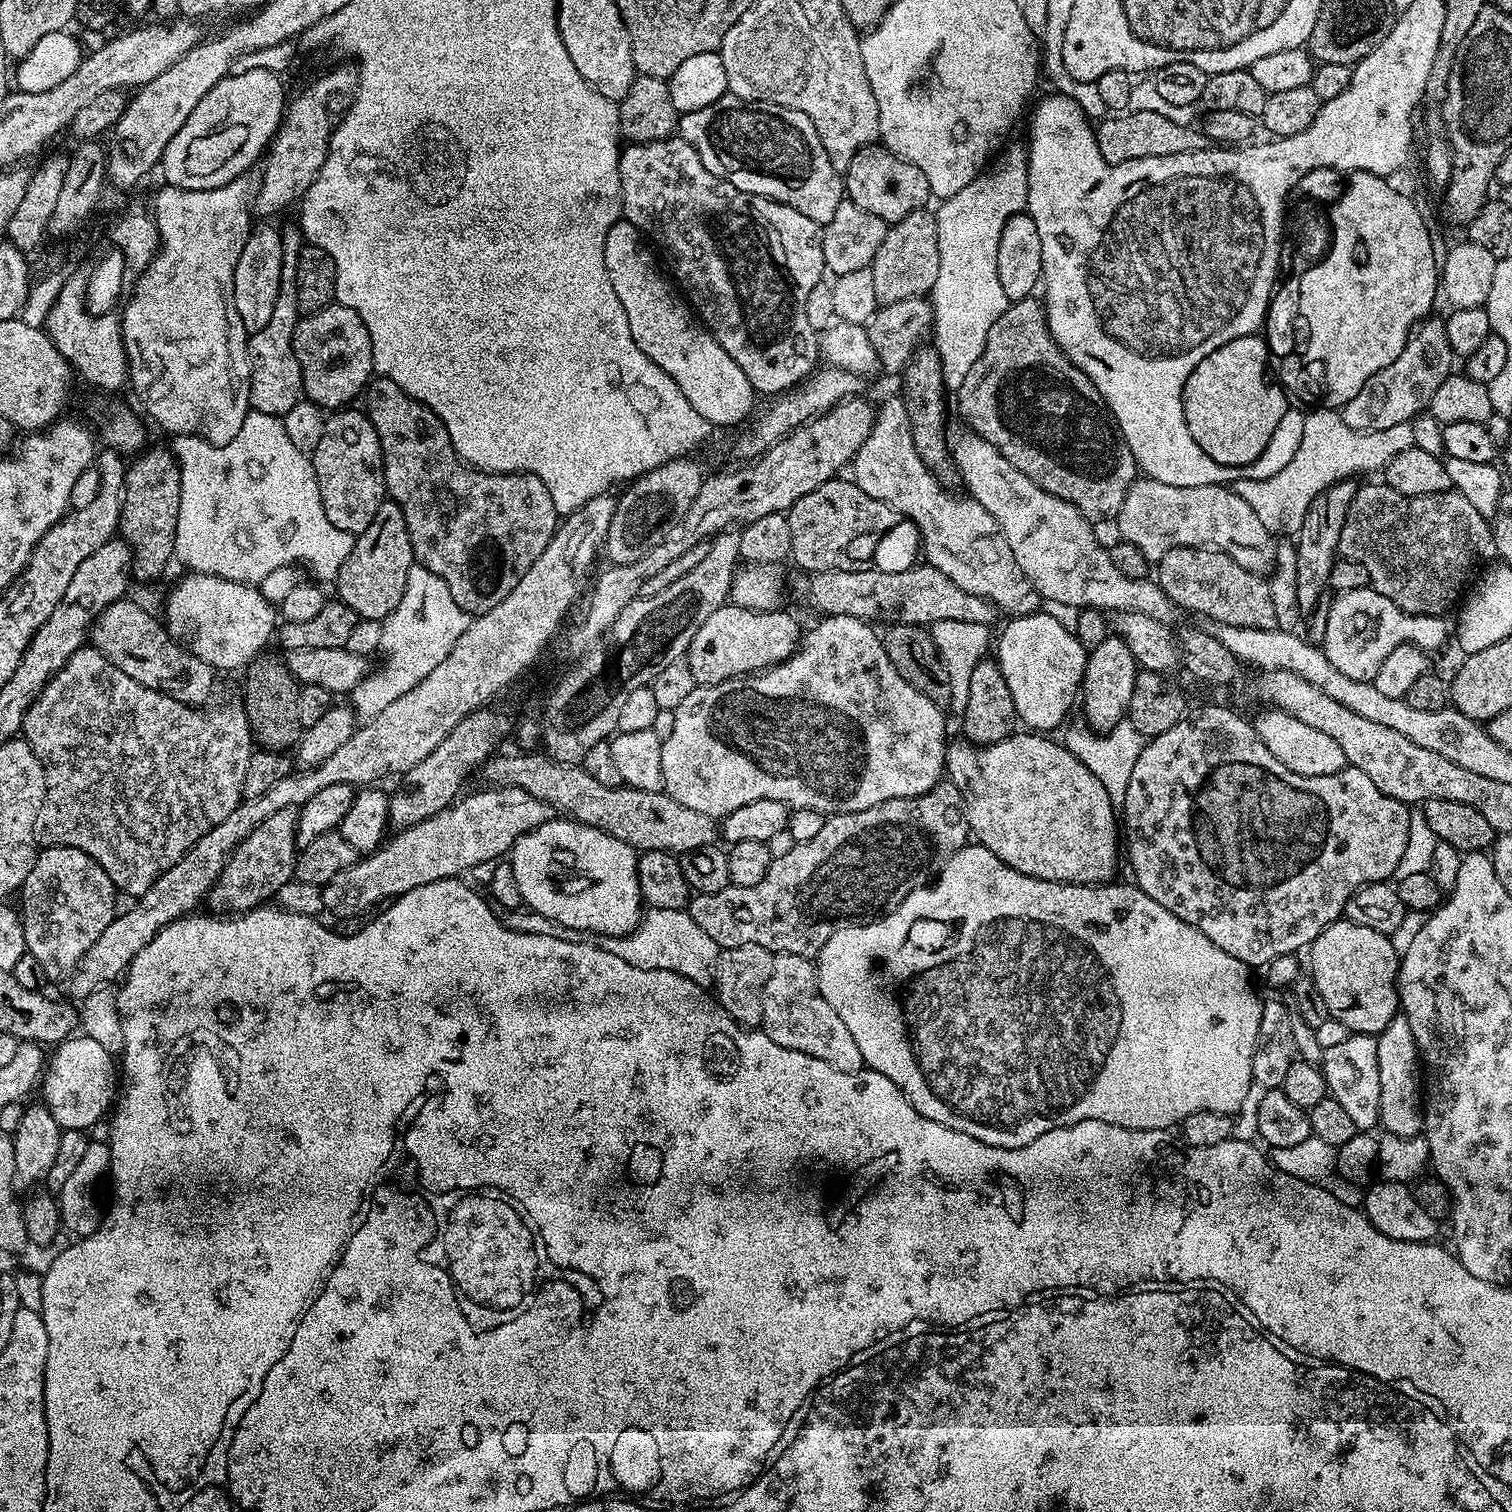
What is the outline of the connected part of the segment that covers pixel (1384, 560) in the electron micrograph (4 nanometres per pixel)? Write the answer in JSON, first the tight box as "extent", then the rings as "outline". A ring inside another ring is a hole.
{"extent":[1340,482,1493,617],"outline":[[[1383,482],[1357,487],[1356,497],[1348,511],[1346,526],[1340,539],[1345,560],[1358,562],[1366,570],[1368,583],[1378,594],[1390,598],[1411,616],[1443,617],[1444,611],[1461,599],[1464,583],[1479,556],[1493,551],[1492,528],[1489,517],[1478,514],[1470,498],[1455,490],[1431,492],[1421,496],[1403,496]]]}

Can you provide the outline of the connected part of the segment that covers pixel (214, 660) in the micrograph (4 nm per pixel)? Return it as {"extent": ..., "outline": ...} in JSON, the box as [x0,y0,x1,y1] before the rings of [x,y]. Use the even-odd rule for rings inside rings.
{"extent":[165,573,278,671],"outline":[[[187,573],[172,590],[166,600],[165,628],[176,640],[187,642],[189,651],[202,658],[217,671],[243,669],[252,662],[263,648],[270,634],[275,631],[278,616],[273,606],[261,591],[245,581],[225,580],[209,573]]]}

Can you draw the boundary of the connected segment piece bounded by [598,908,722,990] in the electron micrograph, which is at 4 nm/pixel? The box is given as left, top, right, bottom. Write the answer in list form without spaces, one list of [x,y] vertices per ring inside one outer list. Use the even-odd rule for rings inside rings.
[[[648,908],[641,915],[636,929],[627,936],[599,937],[598,946],[610,954],[618,954],[622,962],[638,966],[642,970],[670,970],[692,980],[700,988],[708,990],[716,979],[716,963],[722,951],[720,945],[694,922],[687,910],[658,910]]]

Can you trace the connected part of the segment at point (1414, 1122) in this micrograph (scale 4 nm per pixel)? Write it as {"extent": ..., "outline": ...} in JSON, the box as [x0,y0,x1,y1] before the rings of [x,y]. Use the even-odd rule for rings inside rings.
{"extent":[1376,1014,1422,1136],"outline":[[[1397,1014],[1385,1028],[1376,1036],[1378,1052],[1378,1074],[1380,1075],[1380,1119],[1379,1127],[1385,1133],[1393,1136],[1415,1136],[1422,1128],[1422,1108],[1416,1105],[1416,1064],[1418,1068],[1418,1053],[1414,1042],[1410,1022],[1403,1014]]]}

